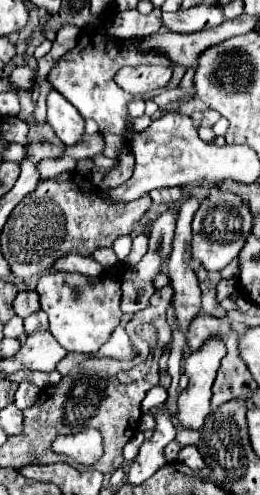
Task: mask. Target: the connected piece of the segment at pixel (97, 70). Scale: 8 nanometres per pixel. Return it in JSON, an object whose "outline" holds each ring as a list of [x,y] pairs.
{"outline":[[[96,21],[94,27],[86,27],[86,31],[82,31],[76,47],[72,51],[68,51],[50,71],[48,81],[52,83],[52,87],[56,91],[60,91],[76,109],[84,119],[94,119],[100,127],[102,135],[114,133],[114,135],[122,135],[126,131],[126,103],[132,99],[132,95],[128,95],[126,91],[122,91],[116,81],[114,75],[118,73],[120,67],[124,65],[164,65],[164,67],[172,67],[174,75],[170,79],[170,83],[166,85],[166,89],[178,87],[178,83],[182,81],[186,69],[178,69],[178,65],[170,65],[170,61],[166,61],[166,57],[158,55],[158,53],[130,53],[130,47],[124,47],[118,39],[108,37],[102,29],[100,29],[100,21]]]}

